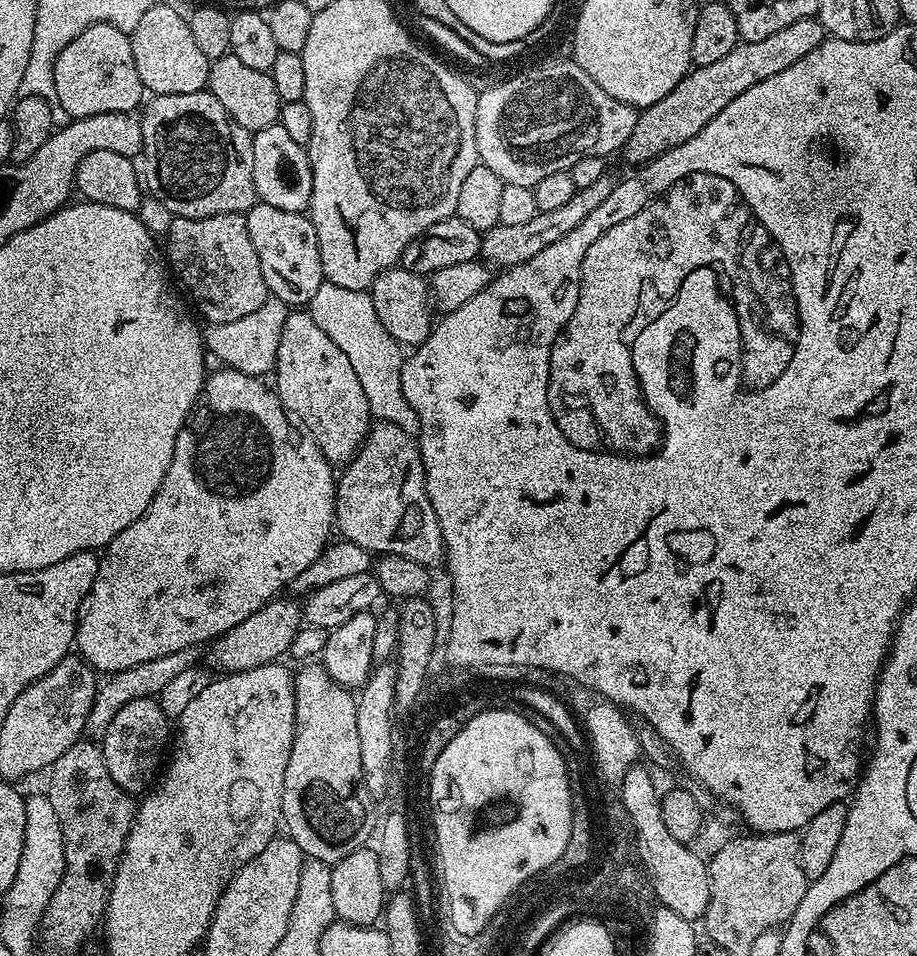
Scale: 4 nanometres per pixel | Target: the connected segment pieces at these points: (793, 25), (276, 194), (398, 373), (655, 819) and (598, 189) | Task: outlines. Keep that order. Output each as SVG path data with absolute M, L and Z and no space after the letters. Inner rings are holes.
M815 16L798 18L798 22L790 22L790 26L782 26L782 30L758 42L737 42L730 54L718 58L718 62L710 62L710 66L693 67L682 82L666 94L666 98L658 98L658 102L637 115L634 132L622 149L625 162L631 166L643 166L657 160L674 146L682 146L682 142L694 138L694 134L698 134L714 114L722 114L738 94L750 90L750 86L758 86L758 82L766 82L766 78L774 78L774 74L786 70L786 66L794 66L798 58L806 58L806 54L810 54L810 50L817 48L825 38L825 30Z
M277 122L252 133L254 150L254 190L259 203L278 206L278 210L307 213L312 206L312 167L305 145L294 142Z
M325 282L318 286L314 298L306 305L306 311L312 315L318 327L346 354L354 374L358 374L358 383L366 394L373 417L377 421L402 426L402 430L416 434L420 431L420 419L415 410L402 394L402 366L406 359L401 345L378 322L378 313L367 291L346 290L346 286L336 286Z
M644 766L631 768L625 774L620 788L620 800L628 811L628 820L636 833L637 850L645 870L651 875L656 899L663 907L674 910L674 914L682 914L682 918L696 922L703 917L706 906L710 902L710 878L705 857L691 852L687 844L678 842L670 830L666 830L666 822L662 822L660 809L661 793L656 792L656 784Z
M601 174L598 182L594 182L594 186L577 188L574 198L570 198L570 202L566 202L566 206L537 212L534 218L530 218L530 222L519 226L495 224L481 235L479 259L489 266L498 264L498 268L503 270L534 258L534 254L546 250L546 246L554 246L554 242L558 242L558 238L566 238L566 234L570 234L570 230L580 229L582 222L586 222L586 218L590 218L590 214L594 214L594 210L598 210L598 206L602 206L602 202L606 202L606 198L610 198L617 183L617 177Z

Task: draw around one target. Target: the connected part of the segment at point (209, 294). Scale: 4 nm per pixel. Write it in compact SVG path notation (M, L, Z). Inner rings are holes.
M231 212L206 218L175 217L166 243L166 264L171 275L180 279L181 286L188 291L187 299L194 308L196 303L195 311L204 315L208 324L238 322L238 318L254 314L270 298L254 242L250 242L246 215Z

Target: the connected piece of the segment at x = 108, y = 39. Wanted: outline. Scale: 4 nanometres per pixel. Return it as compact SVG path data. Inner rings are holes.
M108 23L90 25L62 50L54 62L54 83L58 107L66 110L72 118L115 112L135 113L146 96L144 84L138 78L138 66L134 66L129 33Z

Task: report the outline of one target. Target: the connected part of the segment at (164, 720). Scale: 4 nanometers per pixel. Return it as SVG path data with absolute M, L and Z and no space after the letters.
M143 696L126 702L126 706L122 706L122 710L114 714L108 727L103 729L104 740L100 744L100 752L104 755L106 770L110 770L110 778L114 778L114 782L118 782L122 790L140 794L153 787L162 768L160 755L163 754L164 747L166 752L170 744L168 725L170 719L163 712L159 699Z

